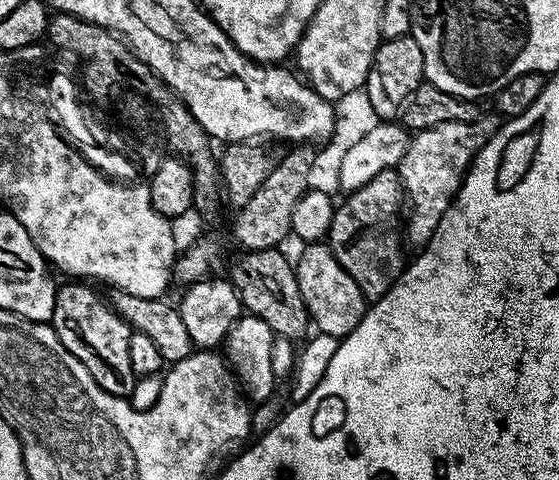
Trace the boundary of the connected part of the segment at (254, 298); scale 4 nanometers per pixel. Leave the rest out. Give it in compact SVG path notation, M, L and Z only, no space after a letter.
M274 248L244 252L243 262L232 267L229 280L239 293L239 302L250 316L259 317L269 323L276 337L287 337L295 343L298 342L298 337L308 336L309 318L305 303L301 299L292 258L289 259L279 252L283 251Z

